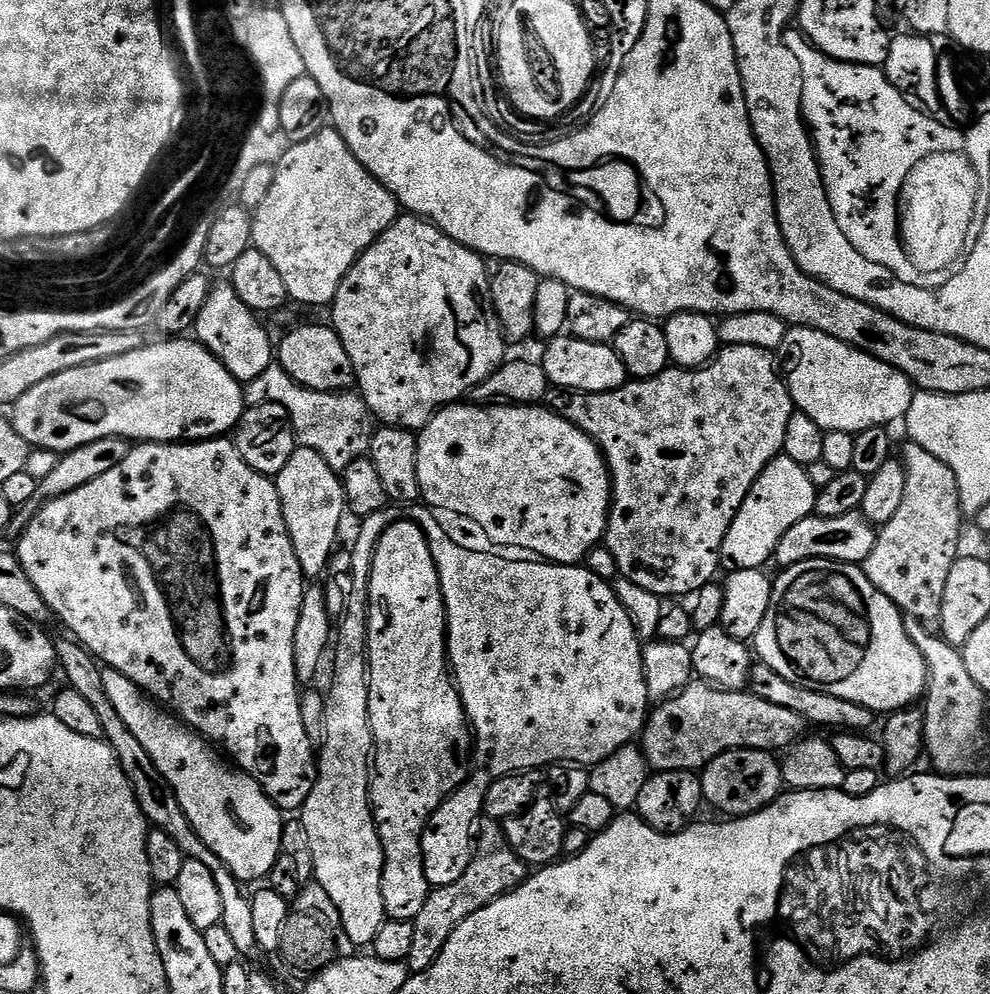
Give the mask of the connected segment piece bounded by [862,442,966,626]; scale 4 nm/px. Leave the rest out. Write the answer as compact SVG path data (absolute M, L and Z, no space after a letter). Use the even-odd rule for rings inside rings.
M911 442L905 445L902 463L906 474L906 494L902 494L902 506L898 506L894 518L890 518L890 522L879 529L874 550L870 550L862 567L866 578L870 578L876 589L886 594L886 598L890 598L890 602L894 602L894 606L904 616L912 616L927 626L936 626L939 625L942 614L942 594L946 590L946 578L950 578L950 566L954 566L961 551L960 527L966 520L966 514L960 508L954 470L950 470L946 462L938 462L938 458L930 454L930 450L922 450L922 446Z

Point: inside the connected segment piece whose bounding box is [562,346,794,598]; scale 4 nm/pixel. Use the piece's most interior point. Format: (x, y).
(683, 449)

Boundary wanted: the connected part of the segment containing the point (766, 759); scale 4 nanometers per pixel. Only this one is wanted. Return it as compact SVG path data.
M735 748L723 752L708 763L700 776L705 801L724 812L720 814L727 814L732 818L762 811L767 804L773 804L782 792L782 768L776 758L773 753L753 748Z

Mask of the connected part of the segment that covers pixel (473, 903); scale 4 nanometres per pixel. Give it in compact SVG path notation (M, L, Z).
M485 819L479 825L478 839L475 841L471 860L464 865L464 873L457 876L454 882L433 887L422 910L412 921L414 943L410 945L410 954L406 961L409 973L425 972L436 961L442 946L462 921L470 918L470 914L482 910L482 906L486 906L491 900L514 891L529 875L529 869L518 858L518 854L510 850L503 827L497 821Z

